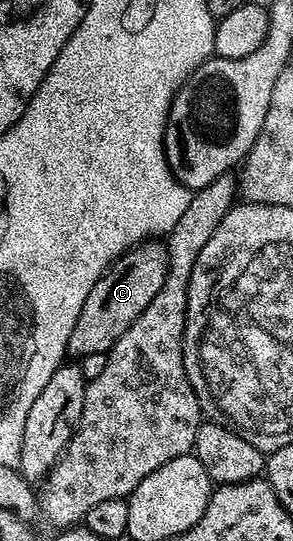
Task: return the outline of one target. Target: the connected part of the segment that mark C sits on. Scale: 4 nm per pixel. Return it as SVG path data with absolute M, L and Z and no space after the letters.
M158 241L139 243L110 264L100 281L92 285L88 301L84 301L80 317L72 328L72 337L68 337L67 356L81 357L92 353L106 355L110 352L116 341L120 341L120 337L124 337L124 333L128 333L130 326L138 320L140 313L152 305L152 297L156 297L164 285L167 269L166 248Z

